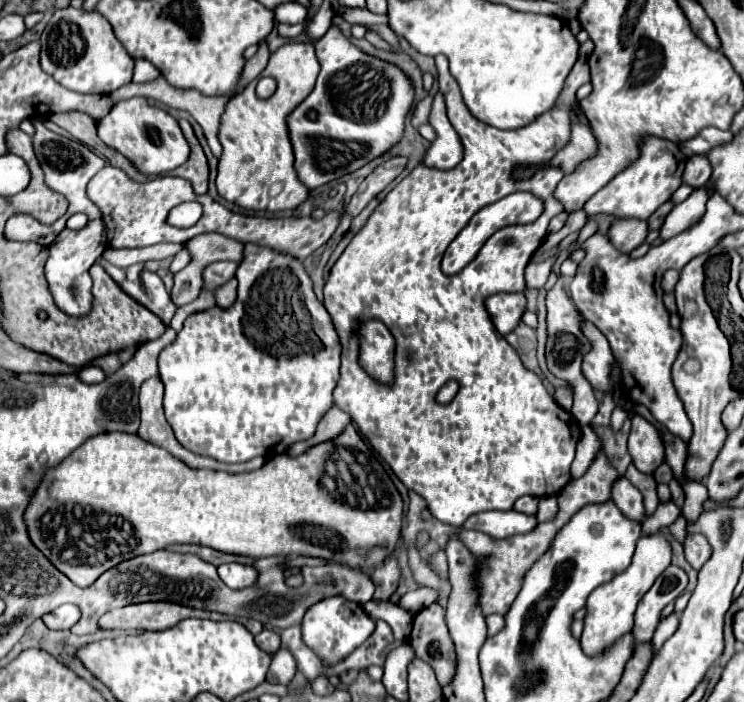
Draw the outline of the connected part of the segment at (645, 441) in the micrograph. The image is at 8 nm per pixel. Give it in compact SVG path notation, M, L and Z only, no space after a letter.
M639 413L633 415L631 423L633 427L629 435L629 453L633 457L633 463L641 473L653 473L665 461L659 431Z

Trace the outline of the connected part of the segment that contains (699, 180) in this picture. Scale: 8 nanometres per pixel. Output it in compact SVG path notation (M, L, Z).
M693 155L687 159L687 167L683 173L683 183L693 185L693 187L703 187L711 177L711 165L707 155Z

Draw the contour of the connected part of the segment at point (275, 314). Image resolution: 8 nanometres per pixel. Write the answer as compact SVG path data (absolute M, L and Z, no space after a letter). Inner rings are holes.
M245 245L245 259L239 265L237 279L239 279L237 301L227 309L213 307L213 309L193 313L191 317L187 317L187 321L185 321L183 329L177 333L177 339L173 341L173 345L163 349L163 353L159 357L159 377L165 385L165 397L163 397L163 407L167 413L165 417L171 425L171 429L175 431L177 441L193 453L207 455L207 457L213 457L213 459L225 461L225 463L241 463L241 461L249 461L253 457L265 457L265 459L275 457L275 455L285 453L293 443L313 437L321 417L325 417L325 413L333 407L331 393L340 378L342 352L338 334L335 333L333 323L331 323L331 317L325 311L325 307L317 301L317 297L313 293L313 283L299 259L283 255L283 253L275 253L273 249L267 249L267 247Z

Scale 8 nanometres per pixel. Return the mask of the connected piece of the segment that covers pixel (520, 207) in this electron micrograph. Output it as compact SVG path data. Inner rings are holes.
M513 193L513 195L507 195L505 199L489 205L489 207L483 207L477 215L471 217L469 225L459 233L459 237L449 245L449 249L445 251L445 257L443 257L443 273L447 275L455 275L459 273L461 269L465 269L465 265L469 265L469 261L473 261L473 257L477 257L477 253L481 251L481 247L485 245L485 241L497 231L497 229L503 229L507 225L515 224L527 224L535 221L543 212L544 205L542 201L539 201L537 197L533 197L531 193Z

